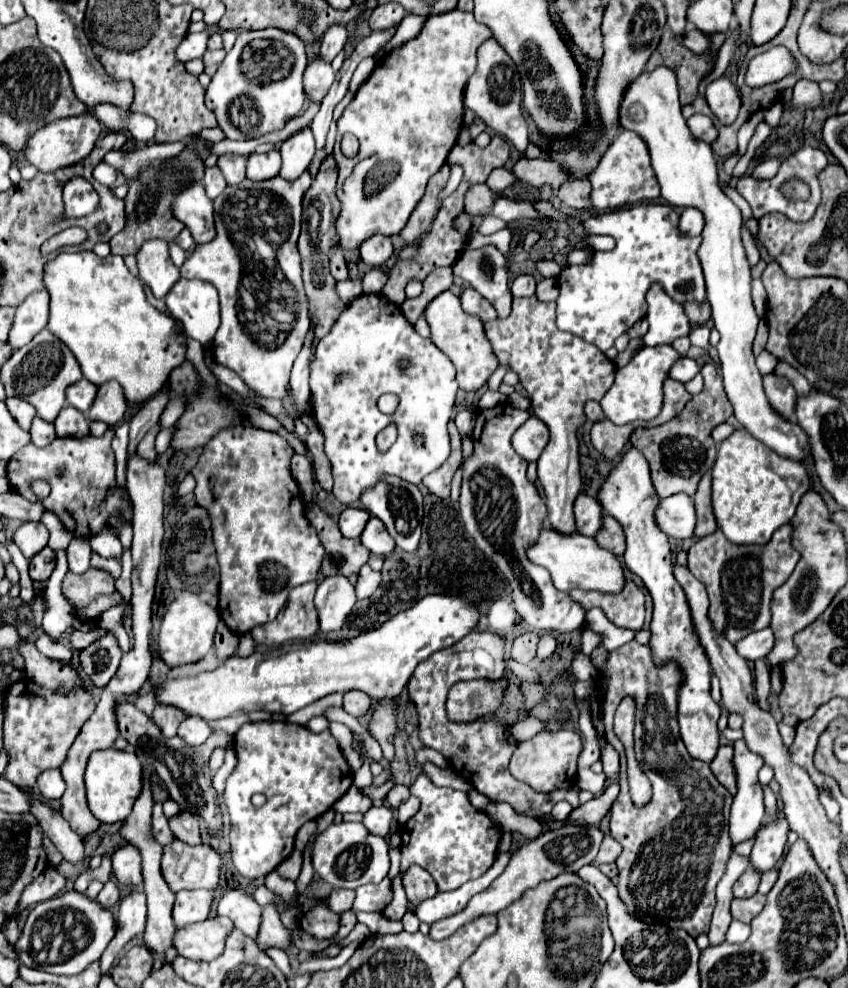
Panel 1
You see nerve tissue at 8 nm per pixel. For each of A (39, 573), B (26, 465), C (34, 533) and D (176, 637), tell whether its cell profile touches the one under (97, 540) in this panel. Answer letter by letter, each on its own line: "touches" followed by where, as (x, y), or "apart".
A: apart
B: touches (99, 532)
C: apart
D: apart

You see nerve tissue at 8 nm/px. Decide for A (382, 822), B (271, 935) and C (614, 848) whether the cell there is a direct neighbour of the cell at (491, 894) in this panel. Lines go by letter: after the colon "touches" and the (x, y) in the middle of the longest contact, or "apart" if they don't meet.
A: apart
B: apart
C: touches (598, 849)

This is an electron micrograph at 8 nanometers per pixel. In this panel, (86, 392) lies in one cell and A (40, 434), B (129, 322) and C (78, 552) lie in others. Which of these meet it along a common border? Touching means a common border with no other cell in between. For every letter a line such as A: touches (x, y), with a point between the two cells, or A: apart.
A: apart
B: touches (90, 381)
C: apart

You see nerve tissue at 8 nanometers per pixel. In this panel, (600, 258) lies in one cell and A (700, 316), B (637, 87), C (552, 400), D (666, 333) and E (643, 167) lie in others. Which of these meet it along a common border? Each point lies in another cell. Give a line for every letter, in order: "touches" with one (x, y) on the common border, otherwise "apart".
A: touches (694, 300)
B: touches (701, 266)
C: touches (573, 334)
D: touches (661, 291)
E: touches (636, 203)

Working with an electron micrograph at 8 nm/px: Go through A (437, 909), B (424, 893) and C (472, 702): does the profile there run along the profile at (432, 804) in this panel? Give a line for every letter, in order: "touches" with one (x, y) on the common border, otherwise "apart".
A: touches (472, 879)
B: touches (427, 871)
C: apart

